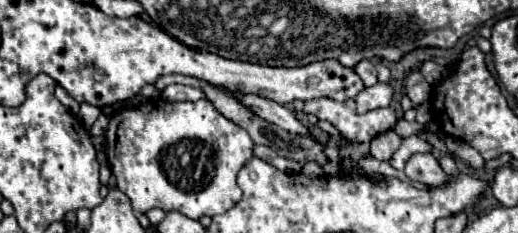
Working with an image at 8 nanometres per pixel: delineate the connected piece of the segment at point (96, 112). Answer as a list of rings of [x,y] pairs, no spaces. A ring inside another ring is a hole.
[[[82,103],[80,105],[80,113],[78,113],[78,117],[80,117],[80,121],[82,121],[82,125],[90,131],[90,127],[92,127],[92,123],[98,119],[100,115],[100,109],[98,107],[94,107],[94,105],[88,105],[88,103]]]

